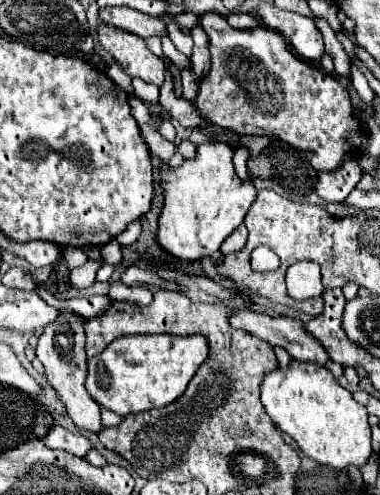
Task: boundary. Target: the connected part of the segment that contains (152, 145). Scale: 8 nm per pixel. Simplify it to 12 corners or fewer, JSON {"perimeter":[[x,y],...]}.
{"perimeter":[[161,114],[141,126],[143,140],[152,153],[168,162],[176,151],[174,142],[157,130]]}

